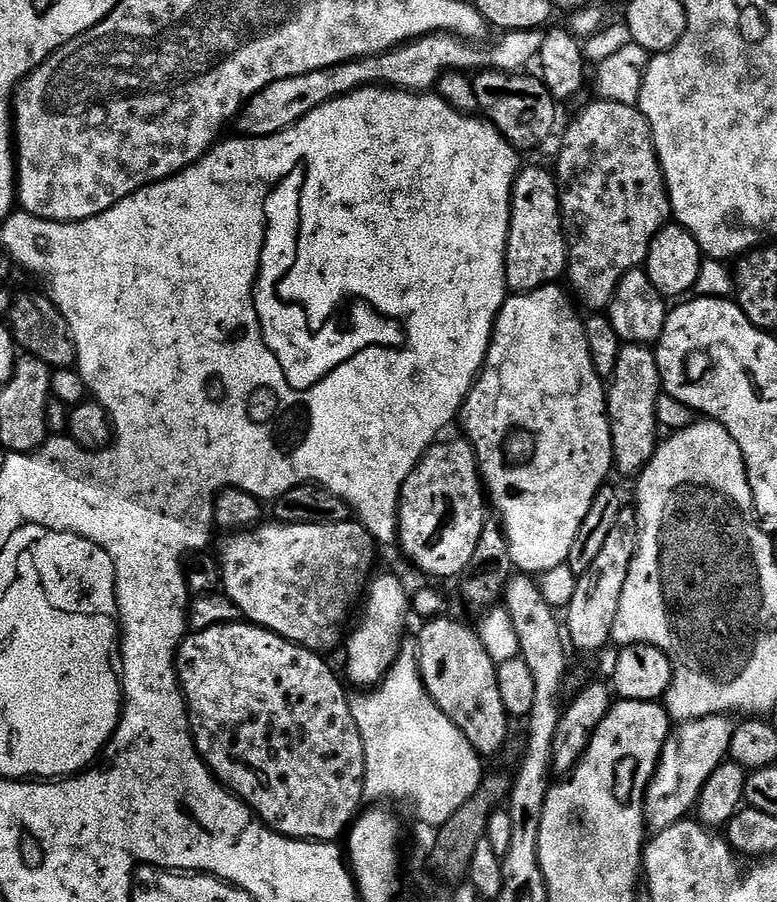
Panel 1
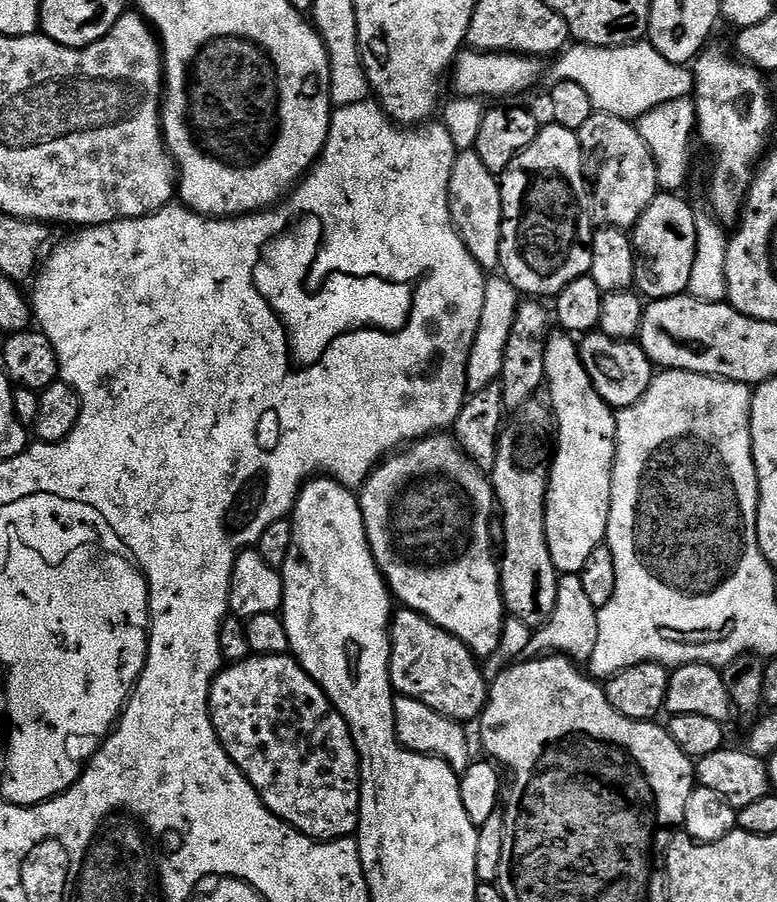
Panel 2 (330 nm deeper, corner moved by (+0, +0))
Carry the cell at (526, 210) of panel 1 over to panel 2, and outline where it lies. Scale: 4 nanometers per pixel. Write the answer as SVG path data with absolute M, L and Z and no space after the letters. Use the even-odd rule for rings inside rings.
M552 122L549 125L549 128L548 125L541 127L540 133L534 138L534 142L530 142L530 146L526 150L518 153L514 158L514 162L510 162L510 166L504 171L504 175L499 177L500 193L502 194L502 214L504 215L499 271L505 279L513 284L520 294L528 298L545 298L544 296L554 298L562 289L570 286L570 282L574 282L574 278L588 275L590 258L592 257L592 234L594 231L592 205L594 201L590 195L589 181L586 179L584 151L580 148L580 138L577 133L562 127L561 124Z

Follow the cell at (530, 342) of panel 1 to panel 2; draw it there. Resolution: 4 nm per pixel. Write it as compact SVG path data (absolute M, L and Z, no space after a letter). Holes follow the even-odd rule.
M563 330L553 331L544 345L544 379L554 413L554 455L546 494L546 540L557 573L574 575L586 566L590 554L602 547L608 534L612 464L616 460L616 412L594 390L594 382L590 382L590 374L582 366L579 343Z

